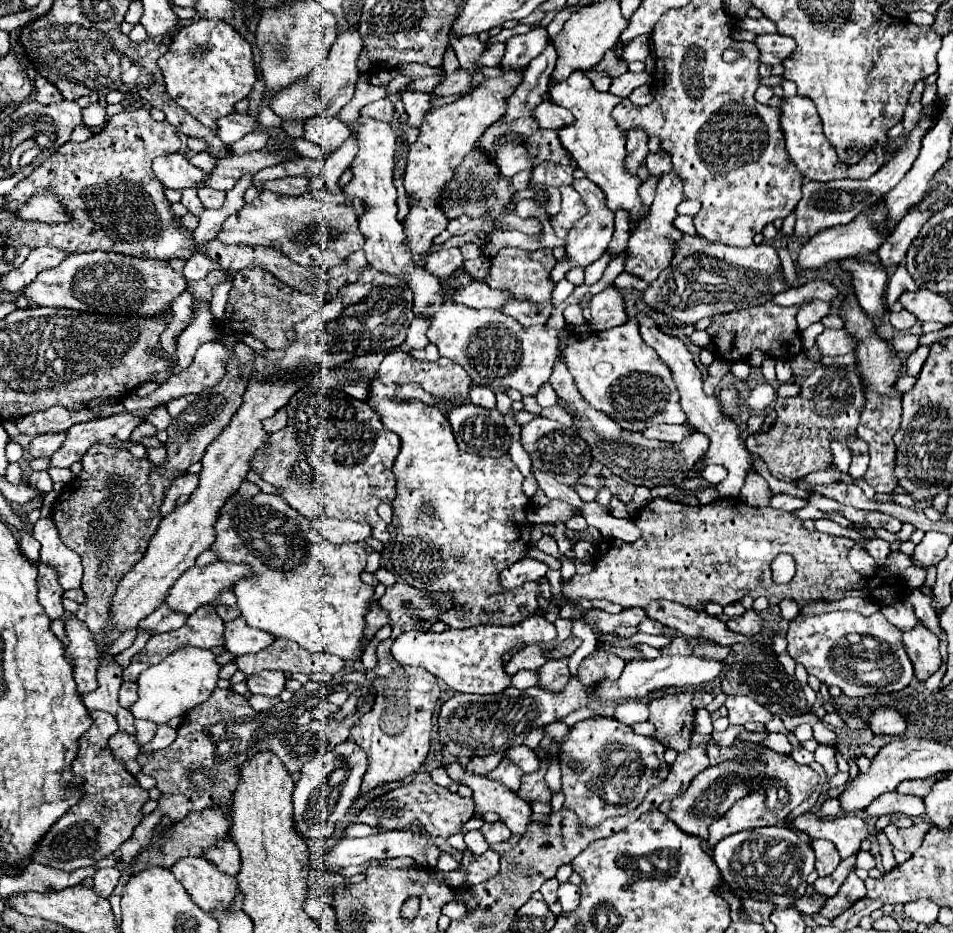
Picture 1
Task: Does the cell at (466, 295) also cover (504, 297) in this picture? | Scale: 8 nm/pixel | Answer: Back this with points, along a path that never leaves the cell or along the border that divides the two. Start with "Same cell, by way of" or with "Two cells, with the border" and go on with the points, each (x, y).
Same cell, by way of (485, 300)

